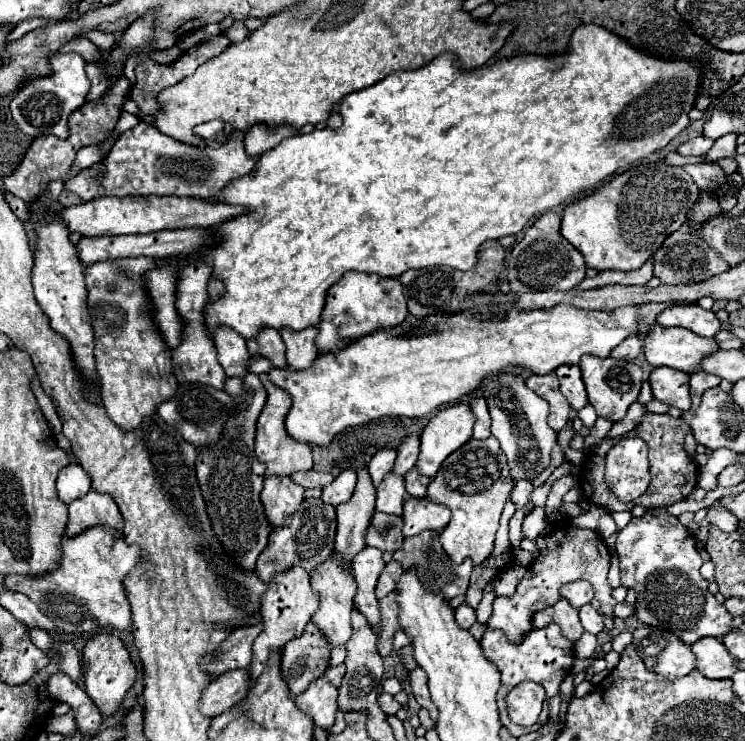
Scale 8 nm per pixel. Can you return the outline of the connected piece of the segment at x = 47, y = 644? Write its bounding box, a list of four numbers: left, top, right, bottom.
[28,627,52,651]

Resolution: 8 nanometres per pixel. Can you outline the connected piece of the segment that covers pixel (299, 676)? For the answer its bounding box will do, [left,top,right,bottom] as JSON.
[282,621,330,695]

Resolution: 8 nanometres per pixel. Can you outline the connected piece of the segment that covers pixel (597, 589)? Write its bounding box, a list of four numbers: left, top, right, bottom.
[488,517,616,643]

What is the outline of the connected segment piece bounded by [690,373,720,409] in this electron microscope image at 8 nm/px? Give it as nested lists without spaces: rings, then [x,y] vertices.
[[[692,373],[690,375],[690,395],[692,395],[692,409],[698,407],[700,397],[706,389],[710,387],[718,387],[720,379],[714,375],[706,375],[706,373]]]

